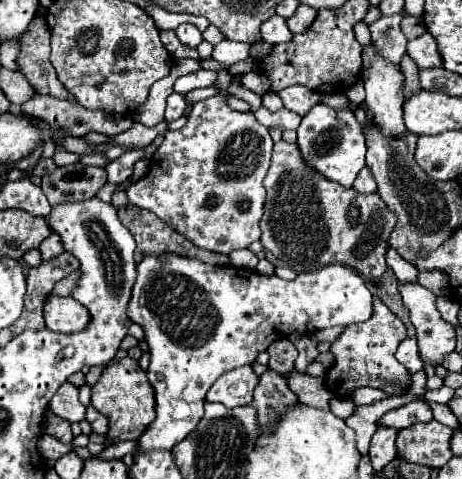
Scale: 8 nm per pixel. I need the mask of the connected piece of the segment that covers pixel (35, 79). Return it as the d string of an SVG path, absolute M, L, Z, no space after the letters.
M37 16L27 32L21 34L21 54L17 58L21 74L33 84L37 94L47 94L59 100L77 102L73 100L71 92L57 80L55 68L49 62L51 46L49 46L49 28L43 16Z

